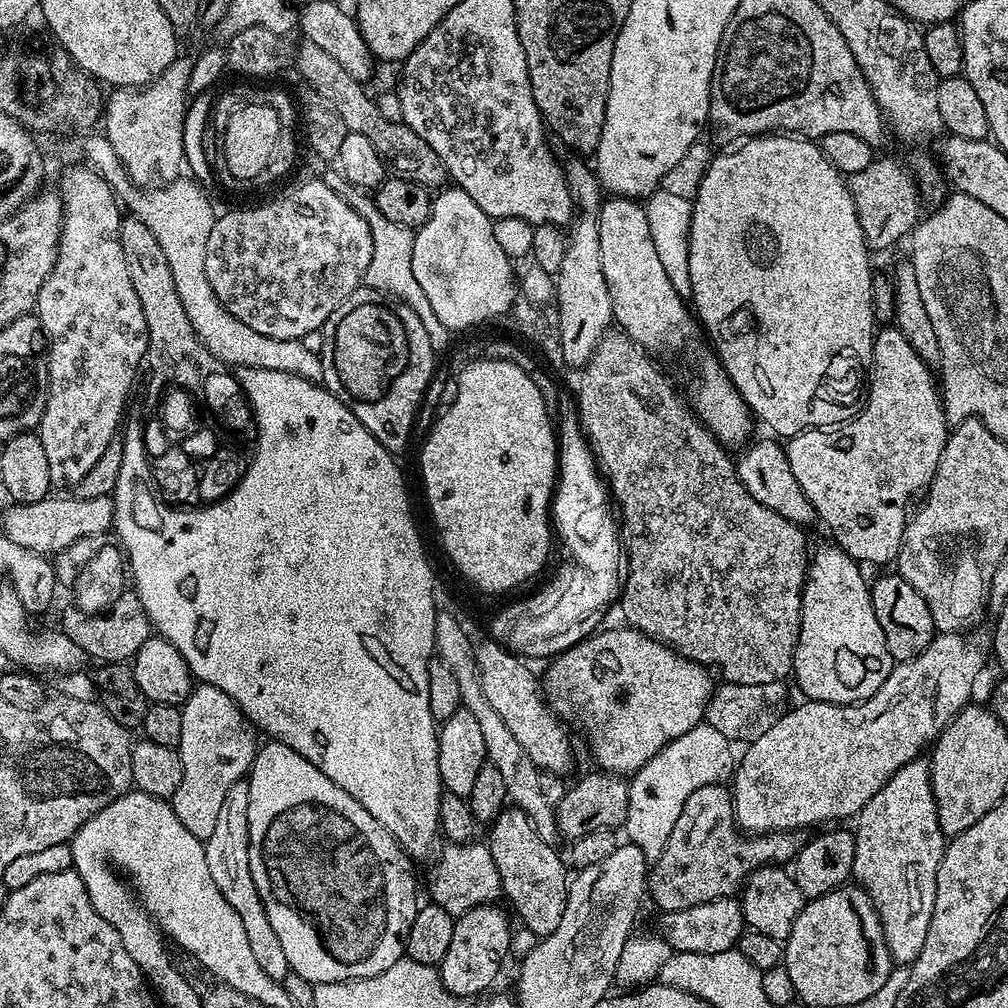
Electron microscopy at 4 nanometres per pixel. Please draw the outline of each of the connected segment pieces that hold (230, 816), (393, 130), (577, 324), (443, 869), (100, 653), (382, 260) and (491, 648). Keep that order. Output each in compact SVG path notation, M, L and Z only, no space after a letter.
M243 779L230 786L225 800L222 801L222 811L218 814L214 831L211 832L210 838L204 841L206 866L210 866L210 878L214 878L214 886L222 890L222 898L226 898L226 902L234 906L234 914L242 918L242 930L246 930L246 942L250 942L250 951L254 953L258 966L262 966L262 970L266 970L270 978L284 982L287 981L287 976L290 976L286 954L282 954L282 946L270 927L270 918L266 918L258 886L254 886L254 877L250 875L246 806L250 806L250 790L247 779Z
M307 42L301 45L296 52L296 68L304 75L303 83L309 84L336 111L348 131L363 134L395 175L429 190L439 189L449 179L442 158L438 158L438 154L434 154L428 143L418 138L418 134L414 134L408 124L390 122L389 118L384 117L382 110L378 110L375 99L364 93L365 85L361 81L350 78L350 74L342 70L338 61L330 58L330 54L324 53L319 46Z
M572 158L569 164L563 165L564 181L572 195L572 202L575 208L575 216L567 229L566 235L568 245L566 255L562 257L562 270L556 273L554 307L557 310L558 318L561 320L562 351L566 365L569 369L583 369L584 365L594 354L594 350L605 336L609 335L613 327L612 303L610 302L610 290L606 286L606 274L602 274L602 253L598 246L598 230L600 229L600 206L602 203L602 189L596 173L591 167L583 164L583 159Z
M469 842L467 844L445 843L438 855L431 861L432 873L428 876L428 892L431 903L438 905L452 917L461 916L483 904L491 904L501 895L498 866L490 854L487 843Z
M126 590L121 594L113 605L102 612L83 612L77 606L70 606L64 612L64 624L62 631L66 634L66 638L70 638L84 652L85 657L96 659L96 662L107 662L110 664L118 664L128 662L135 657L136 651L148 641L148 637L153 635L154 629L146 610L142 610L142 602L136 596L135 591Z
M351 186L343 189L342 195L346 203L353 207L366 220L367 226L370 228L370 235L373 238L373 257L370 260L370 266L366 268L363 279L363 287L372 288L376 292L383 292L385 296L393 300L401 300L406 306L410 306L410 310L414 310L414 314L418 314L418 322L422 322L426 334L430 338L430 346L432 351L437 354L447 353L448 337L450 331L446 326L440 328L441 319L434 314L434 309L430 306L430 301L426 298L425 291L418 286L414 273L408 264L411 260L408 258L408 244L414 246L415 238L408 240L409 234L413 233L413 229L400 225L396 228L398 222L388 224L390 218L382 215L382 210L378 210L375 199L367 191L353 188Z
M485 639L485 644L477 643L476 673L480 675L482 694L486 694L486 702L494 706L498 718L506 722L510 734L522 745L522 750L530 754L530 762L540 769L541 773L567 777L572 768L572 744L564 733L565 725L552 711L543 691L541 681L527 668L520 656L495 642Z

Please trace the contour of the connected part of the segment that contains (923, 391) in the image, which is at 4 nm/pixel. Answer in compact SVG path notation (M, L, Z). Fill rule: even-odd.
M895 326L881 327L872 337L866 398L870 402L868 412L864 412L856 424L840 428L840 432L808 428L791 437L786 444L790 470L794 470L798 486L814 506L819 523L824 523L832 531L831 539L847 556L864 566L888 564L891 560L893 563L899 557L904 528L910 519L908 503L915 492L923 493L934 478L950 431L933 369L919 357Z

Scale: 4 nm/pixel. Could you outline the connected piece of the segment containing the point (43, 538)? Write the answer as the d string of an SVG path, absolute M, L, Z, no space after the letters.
M50 494L45 500L13 503L11 507L4 516L3 535L10 542L41 554L59 554L82 538L105 535L112 528L114 518L114 506L107 496L78 498L74 494Z

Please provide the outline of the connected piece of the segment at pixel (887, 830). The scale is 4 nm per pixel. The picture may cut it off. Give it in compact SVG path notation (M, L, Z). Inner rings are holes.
M917 758L902 766L862 806L855 817L854 870L855 883L867 892L880 915L886 946L893 961L910 966L926 946L926 930L934 914L934 894L938 866L944 857L946 837L940 829L929 761Z

